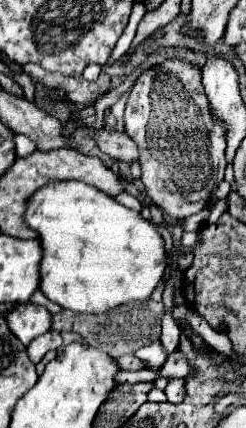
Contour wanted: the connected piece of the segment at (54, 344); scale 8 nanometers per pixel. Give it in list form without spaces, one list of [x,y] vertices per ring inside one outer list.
[[[48,331],[40,337],[36,337],[28,347],[26,347],[26,353],[30,357],[32,363],[38,363],[42,361],[42,357],[48,353],[48,351],[54,351],[62,345],[62,335],[58,335],[56,331]]]

